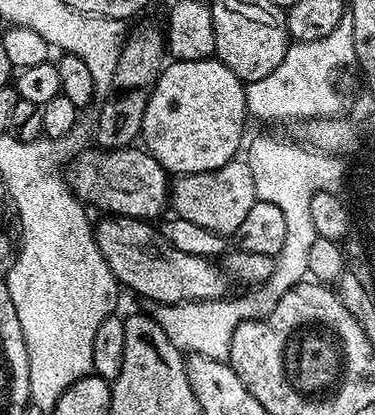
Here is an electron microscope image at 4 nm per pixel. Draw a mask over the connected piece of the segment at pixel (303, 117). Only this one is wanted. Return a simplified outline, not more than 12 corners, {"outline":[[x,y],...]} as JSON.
{"outline":[[345,19],[288,48],[270,75],[247,82],[260,121],[339,117],[336,76],[352,65]]}

